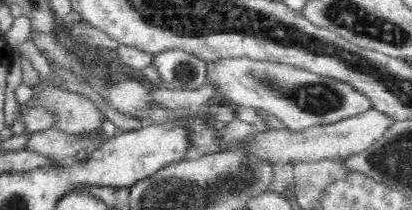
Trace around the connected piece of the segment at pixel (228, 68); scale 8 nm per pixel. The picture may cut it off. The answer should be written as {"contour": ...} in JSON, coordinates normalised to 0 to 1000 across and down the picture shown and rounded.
{"contour":[[[527,271],[498,295],[498,395],[517,400],[532,467],[570,500],[612,510],[636,548],[663,548],[709,633],[731,633],[769,595],[808,595],[903,514],[903,467],[862,405],[816,367],[794,367],[699,300],[655,281]]]}

